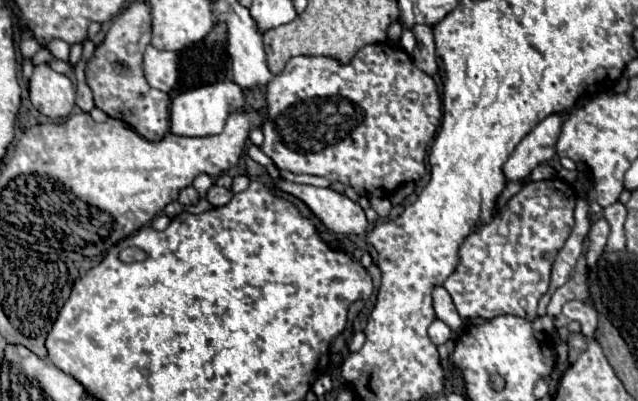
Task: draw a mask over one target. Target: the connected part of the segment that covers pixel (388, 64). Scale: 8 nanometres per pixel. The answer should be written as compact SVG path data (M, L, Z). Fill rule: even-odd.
M375 43L375 45L367 45L363 49L357 51L357 55L345 63L345 65L337 65L337 59L333 57L309 57L309 55L297 55L291 57L285 65L285 69L279 75L273 75L273 79L267 83L267 121L263 123L263 135L265 135L265 143L261 145L261 151L265 155L269 155L275 165L281 171L291 171L291 173L307 173L307 175L319 175L333 181L339 181L347 187L351 187L357 195L365 195L365 197L389 197L399 185L409 183L409 181L419 181L425 175L425 155L427 155L427 147L431 143L431 139L435 137L439 125L441 125L441 97L439 97L439 87L437 83L423 71L419 71L413 63L411 57L397 45L391 43Z

